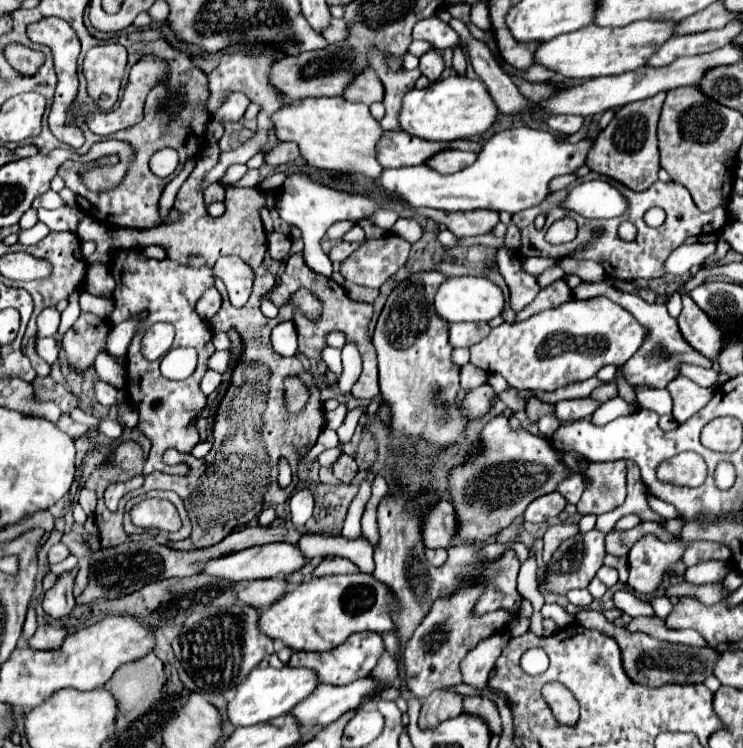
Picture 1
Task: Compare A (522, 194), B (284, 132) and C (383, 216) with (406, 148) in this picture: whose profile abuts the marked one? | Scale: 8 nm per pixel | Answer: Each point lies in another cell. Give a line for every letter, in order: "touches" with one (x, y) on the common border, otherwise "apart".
A: touches (403, 166)
B: touches (375, 151)
C: apart

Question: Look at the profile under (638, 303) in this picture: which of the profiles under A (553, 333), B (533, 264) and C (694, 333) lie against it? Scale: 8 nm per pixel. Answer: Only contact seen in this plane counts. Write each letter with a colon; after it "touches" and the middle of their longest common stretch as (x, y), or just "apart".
A: touches (626, 311)
B: apart
C: touches (690, 344)

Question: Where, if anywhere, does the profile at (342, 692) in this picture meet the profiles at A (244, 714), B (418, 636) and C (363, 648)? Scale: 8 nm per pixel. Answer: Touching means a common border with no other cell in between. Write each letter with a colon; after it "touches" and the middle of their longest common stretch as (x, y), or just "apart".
A: touches (303, 699)
B: apart
C: touches (344, 684)

